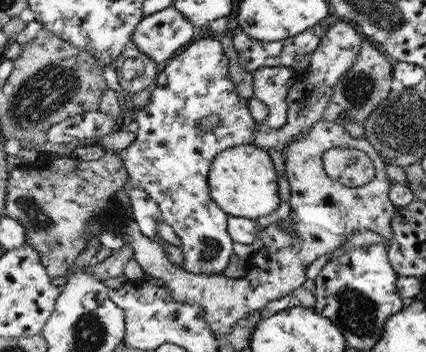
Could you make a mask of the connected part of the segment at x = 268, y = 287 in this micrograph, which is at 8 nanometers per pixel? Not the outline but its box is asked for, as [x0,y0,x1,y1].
[122,119,398,335]

